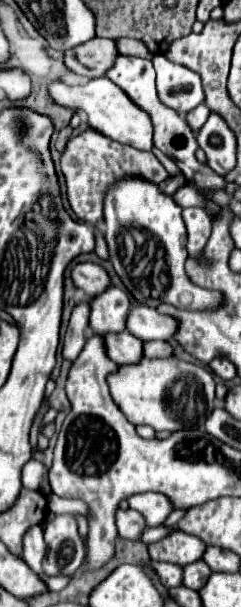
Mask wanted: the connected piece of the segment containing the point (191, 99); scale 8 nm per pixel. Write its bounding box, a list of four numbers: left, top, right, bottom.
[152,54,204,116]

